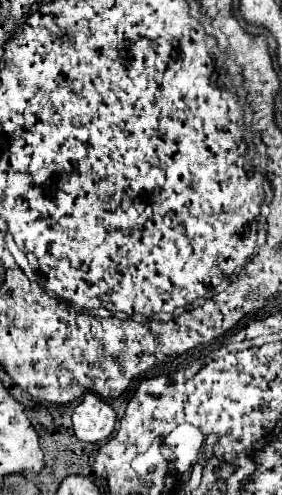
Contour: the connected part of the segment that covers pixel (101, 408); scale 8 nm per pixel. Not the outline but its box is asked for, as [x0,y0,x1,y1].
[72,393,116,443]

